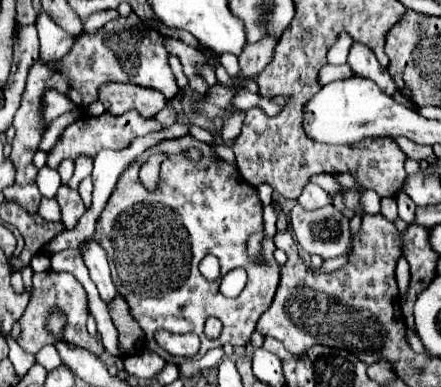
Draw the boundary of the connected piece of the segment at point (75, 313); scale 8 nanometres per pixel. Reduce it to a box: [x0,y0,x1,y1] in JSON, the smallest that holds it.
[18,272,102,354]

